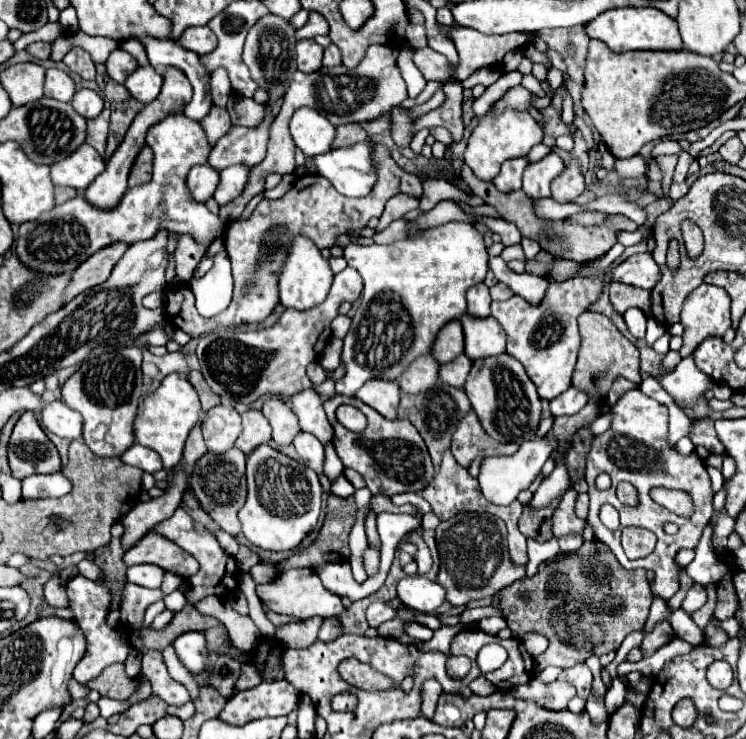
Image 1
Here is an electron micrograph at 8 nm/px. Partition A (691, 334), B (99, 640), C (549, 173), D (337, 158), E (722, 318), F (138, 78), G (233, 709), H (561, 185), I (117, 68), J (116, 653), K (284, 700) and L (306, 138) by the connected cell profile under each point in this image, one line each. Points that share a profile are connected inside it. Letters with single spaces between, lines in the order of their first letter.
A E
B J
C
D
F
G K
H
I
L

